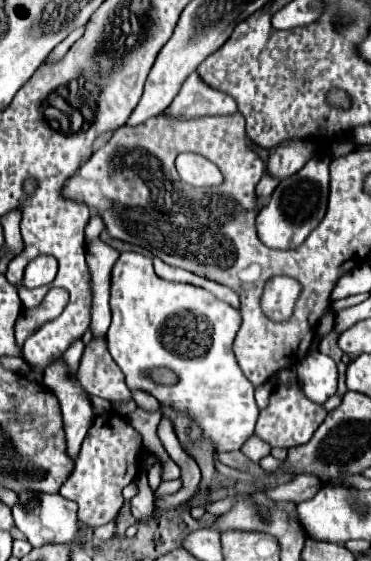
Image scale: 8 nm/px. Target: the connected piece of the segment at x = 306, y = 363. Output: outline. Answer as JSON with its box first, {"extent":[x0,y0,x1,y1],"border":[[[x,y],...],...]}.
{"extent":[297,351,337,403],"border":[[[309,351],[297,365],[297,383],[313,403],[325,403],[337,391],[337,365],[331,357]]]}

